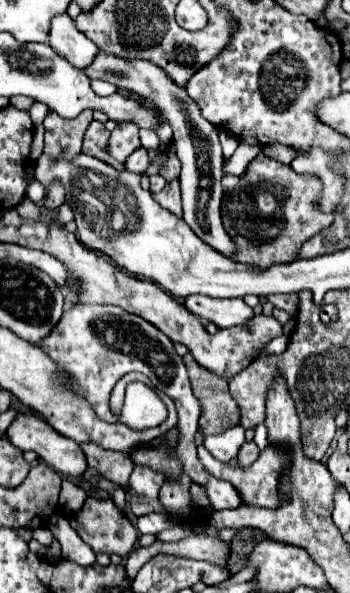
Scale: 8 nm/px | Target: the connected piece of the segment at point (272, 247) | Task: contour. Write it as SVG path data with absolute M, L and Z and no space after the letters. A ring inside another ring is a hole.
M260 152L248 164L240 182L230 192L224 192L222 198L222 222L232 242L236 242L232 260L256 266L258 270L294 260L300 246L320 230L328 228L334 220L334 214L318 212L318 194L318 178L300 176L290 166Z

